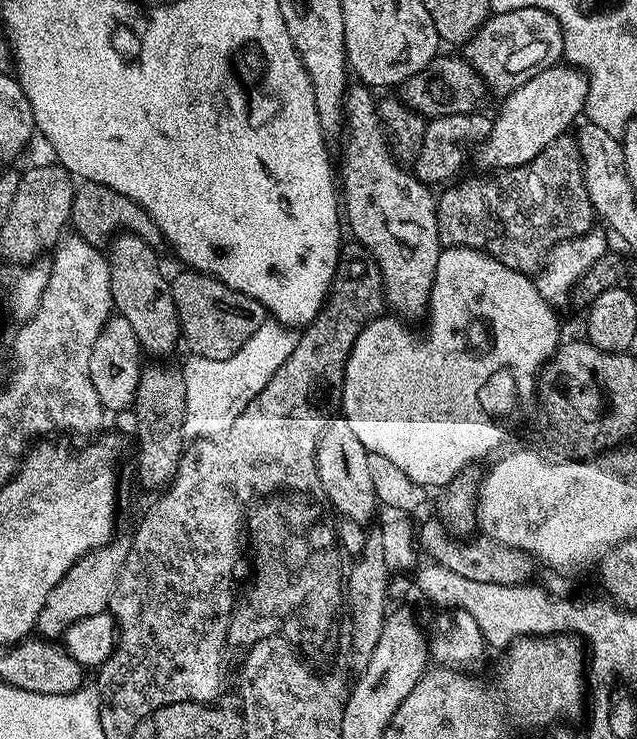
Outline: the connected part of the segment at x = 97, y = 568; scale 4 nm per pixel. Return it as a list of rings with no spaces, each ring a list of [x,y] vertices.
[[[119,536],[109,540],[100,548],[90,550],[85,556],[78,558],[78,562],[74,562],[74,566],[70,566],[66,574],[62,574],[62,582],[58,582],[54,590],[50,590],[50,595],[42,606],[42,614],[38,614],[35,631],[41,637],[63,637],[72,623],[107,609],[110,594],[114,586],[118,586],[118,574],[122,574],[122,566],[128,557],[129,537]]]

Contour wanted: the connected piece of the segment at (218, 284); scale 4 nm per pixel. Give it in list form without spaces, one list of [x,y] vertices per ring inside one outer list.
[[[180,270],[176,277],[171,277],[170,283],[174,306],[177,308],[179,335],[182,337],[182,344],[189,348],[187,351],[193,356],[215,360],[230,358],[230,354],[242,350],[242,342],[246,342],[246,338],[250,338],[250,334],[254,334],[254,330],[258,330],[258,326],[266,322],[265,310],[257,300],[226,286],[214,274]]]

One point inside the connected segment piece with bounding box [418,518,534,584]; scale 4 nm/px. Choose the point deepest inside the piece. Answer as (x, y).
(483, 559)

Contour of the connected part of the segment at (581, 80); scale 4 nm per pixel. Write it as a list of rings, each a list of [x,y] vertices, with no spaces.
[[[553,66],[542,70],[542,74],[534,74],[530,82],[522,82],[522,86],[503,97],[504,105],[492,121],[492,133],[475,149],[474,160],[476,156],[477,162],[484,167],[481,169],[499,170],[522,166],[538,158],[554,138],[565,135],[571,129],[568,127],[581,119],[587,86],[588,77],[571,66]]]

